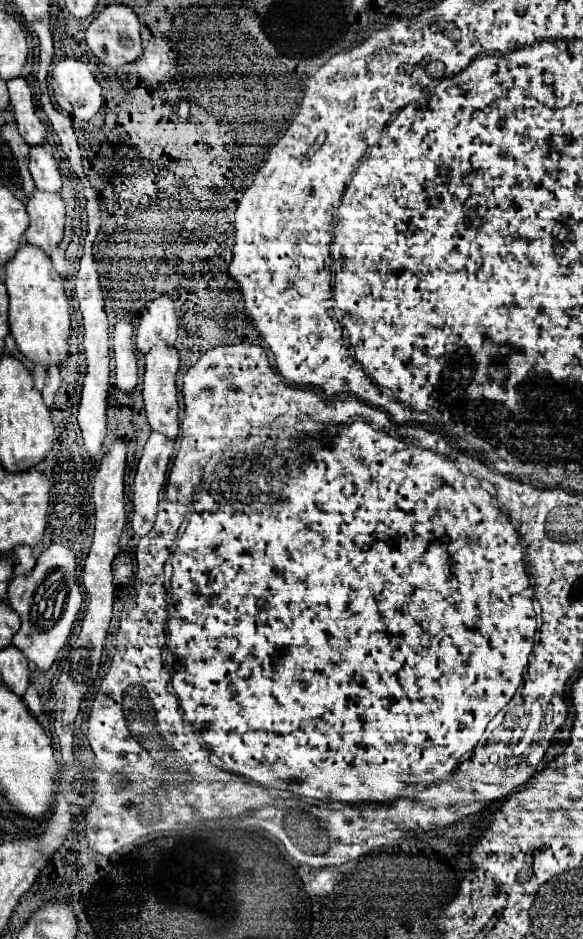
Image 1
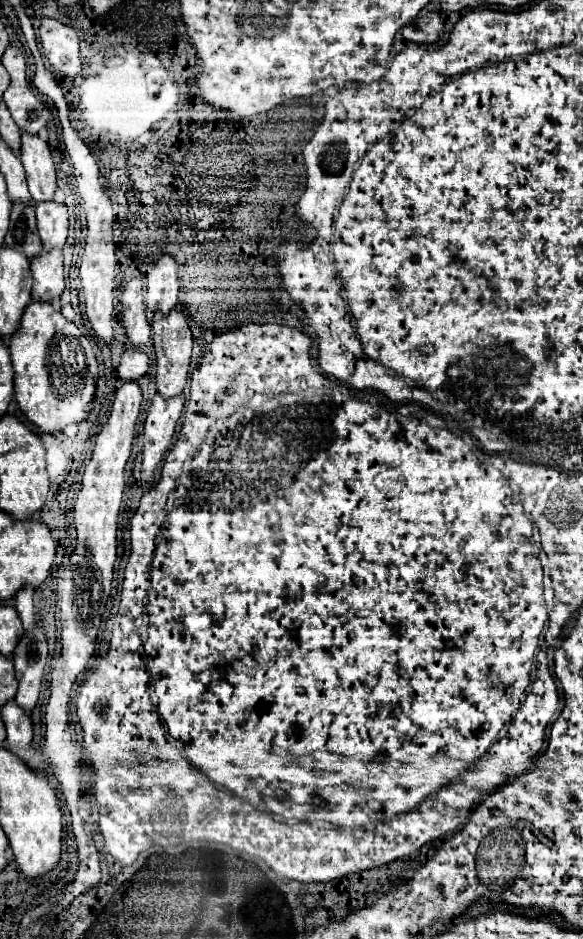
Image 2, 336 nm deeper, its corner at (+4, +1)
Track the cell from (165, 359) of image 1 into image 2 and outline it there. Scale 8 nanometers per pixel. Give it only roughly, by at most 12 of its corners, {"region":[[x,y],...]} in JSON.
{"region":[[180,310],[152,318],[156,384],[164,398],[186,386],[192,332]]}

